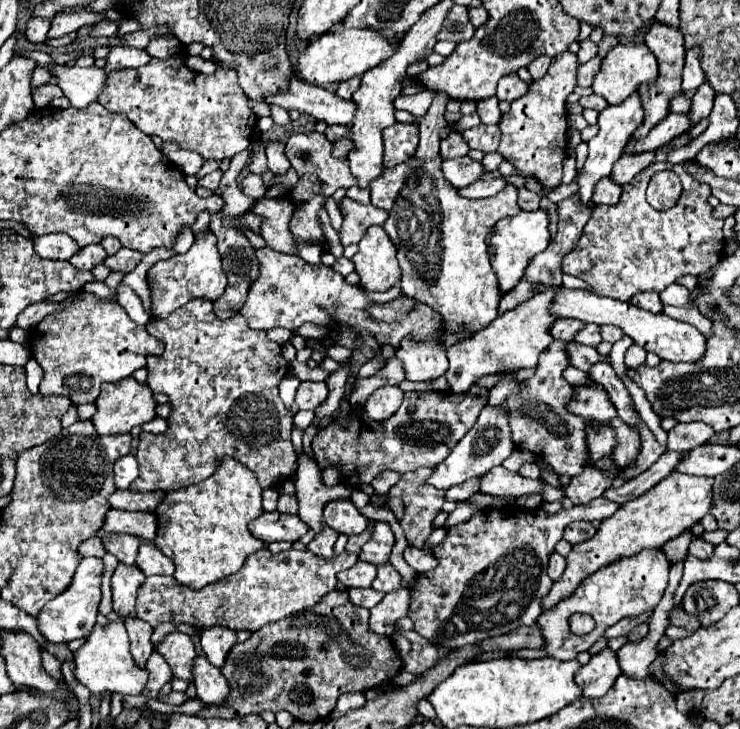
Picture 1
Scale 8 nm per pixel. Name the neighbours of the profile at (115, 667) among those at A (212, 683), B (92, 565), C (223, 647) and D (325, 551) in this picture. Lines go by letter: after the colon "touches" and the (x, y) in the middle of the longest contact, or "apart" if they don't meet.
A: apart
B: touches (90, 631)
C: apart
D: apart

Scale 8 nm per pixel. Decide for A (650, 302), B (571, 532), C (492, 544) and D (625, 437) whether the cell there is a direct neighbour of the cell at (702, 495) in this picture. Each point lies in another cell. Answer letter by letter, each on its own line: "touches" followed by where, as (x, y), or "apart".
A: apart
B: touches (586, 540)
C: touches (545, 596)
D: apart

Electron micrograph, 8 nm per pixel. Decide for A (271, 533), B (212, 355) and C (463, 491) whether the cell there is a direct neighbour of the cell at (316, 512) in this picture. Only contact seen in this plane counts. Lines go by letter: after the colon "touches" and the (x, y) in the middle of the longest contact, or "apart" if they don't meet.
A: touches (302, 521)
B: touches (296, 464)
C: apart

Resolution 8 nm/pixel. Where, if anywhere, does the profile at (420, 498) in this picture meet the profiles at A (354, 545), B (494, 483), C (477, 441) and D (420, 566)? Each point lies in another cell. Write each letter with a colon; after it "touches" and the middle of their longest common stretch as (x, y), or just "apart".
A: apart
B: apart
C: touches (431, 484)
D: touches (416, 547)

